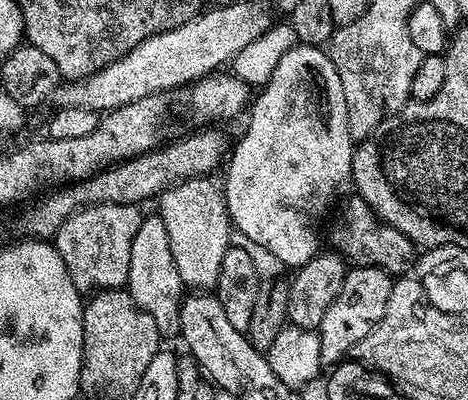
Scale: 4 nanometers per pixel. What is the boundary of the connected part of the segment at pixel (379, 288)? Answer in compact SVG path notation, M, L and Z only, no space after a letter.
M350 267L345 274L343 290L339 290L339 298L327 306L327 314L323 314L320 326L321 363L325 366L336 366L352 353L353 347L383 318L387 310L387 298L391 298L394 277L382 268Z

